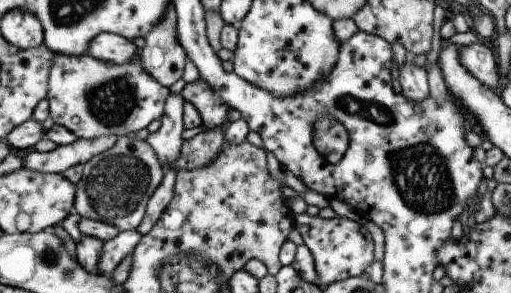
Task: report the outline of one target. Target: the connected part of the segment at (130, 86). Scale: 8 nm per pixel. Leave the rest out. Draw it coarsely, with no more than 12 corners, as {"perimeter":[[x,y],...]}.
{"perimeter":[[53,53],[50,117],[78,139],[163,116],[168,88],[127,64]]}

